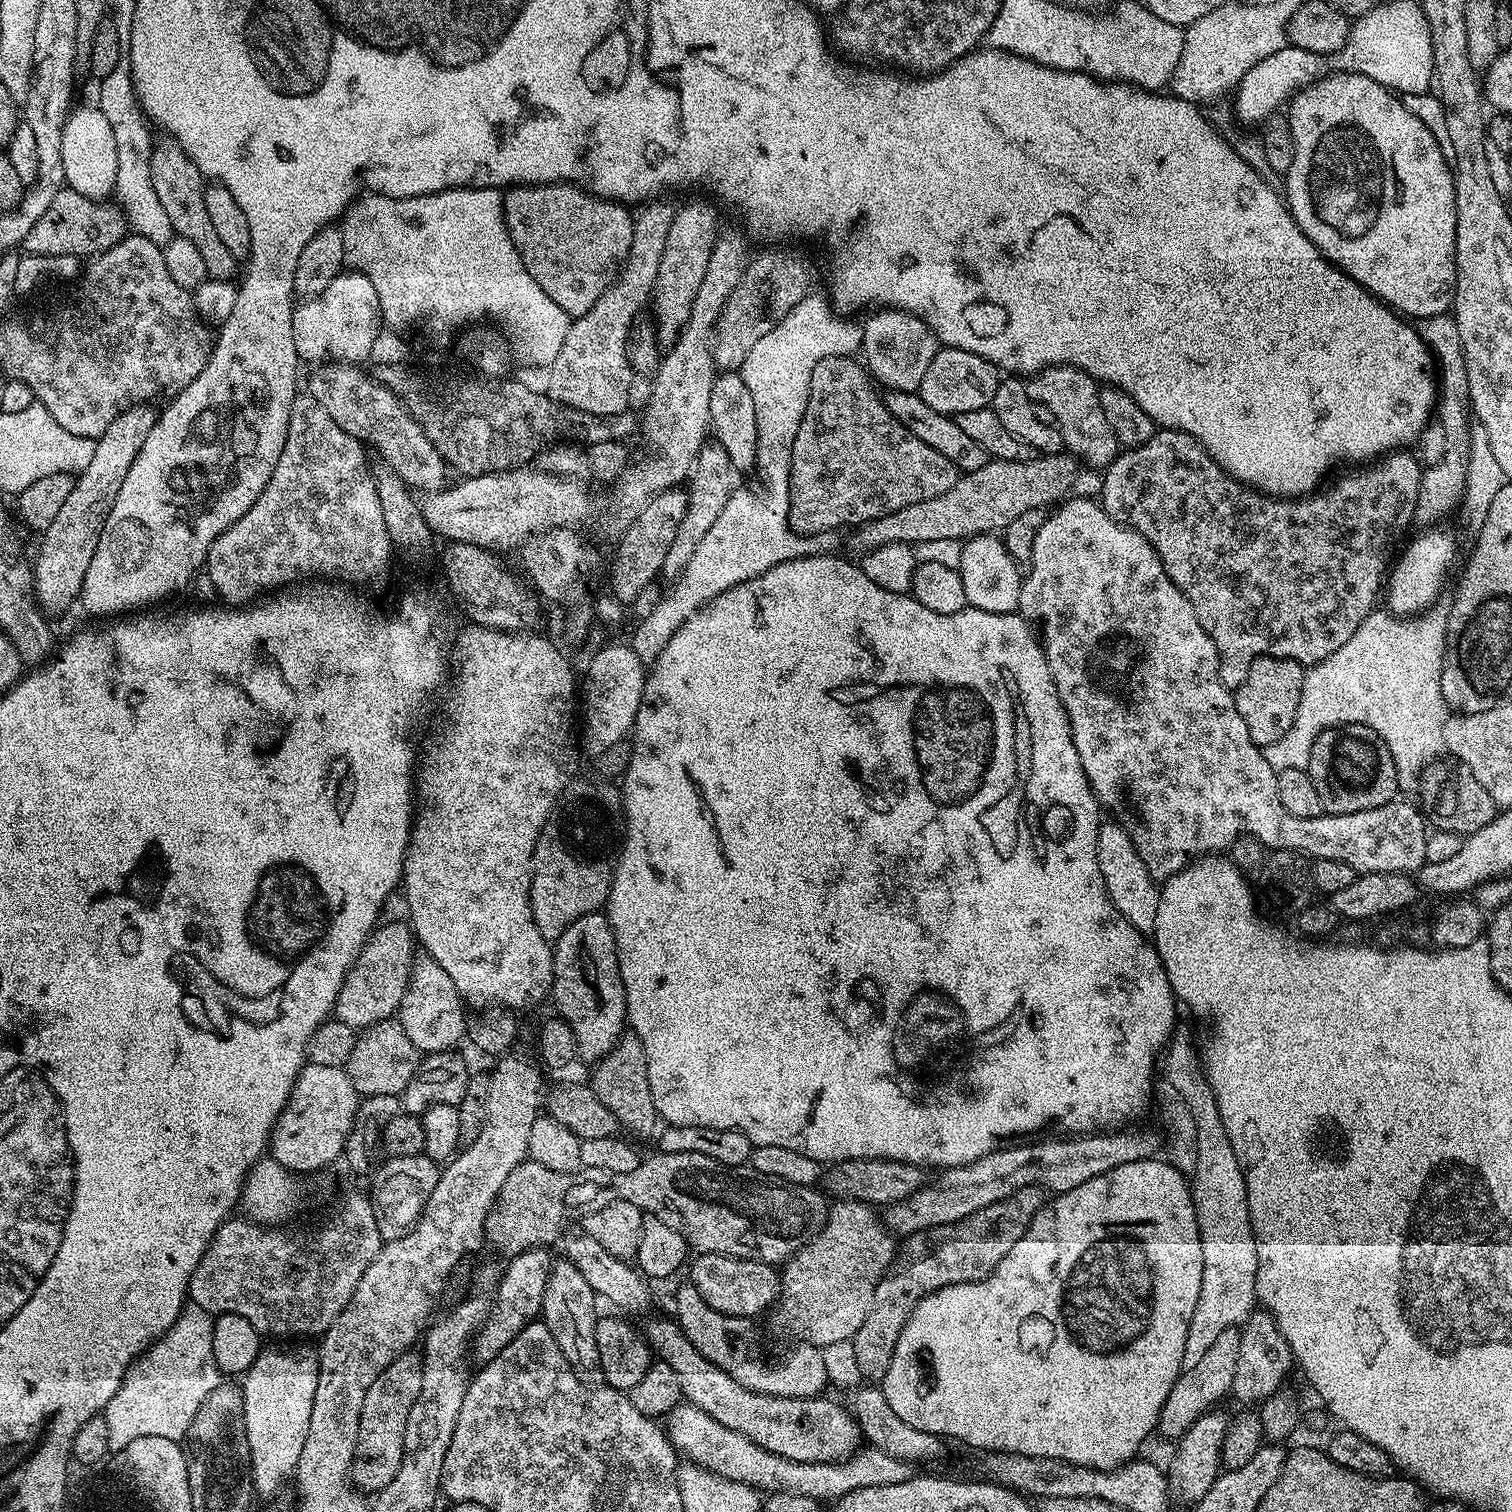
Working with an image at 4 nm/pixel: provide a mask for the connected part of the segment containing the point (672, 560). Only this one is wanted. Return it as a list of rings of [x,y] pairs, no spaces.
[[[717,442],[705,443],[696,456],[696,466],[692,470],[690,479],[686,484],[688,494],[688,509],[682,514],[682,522],[678,522],[678,534],[674,534],[674,542],[670,542],[670,550],[666,550],[666,562],[662,572],[666,577],[675,578],[690,562],[690,554],[694,554],[698,542],[706,538],[706,530],[714,526],[718,514],[722,514],[722,506],[726,506],[728,495],[732,493],[734,481],[728,477],[728,471],[733,471],[733,464],[727,456],[726,450]]]

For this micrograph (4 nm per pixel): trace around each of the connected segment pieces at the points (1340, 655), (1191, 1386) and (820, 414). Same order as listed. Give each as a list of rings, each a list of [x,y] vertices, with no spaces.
[[[1433,607],[1415,618],[1397,618],[1384,610],[1373,610],[1362,626],[1350,634],[1350,638],[1330,658],[1313,664],[1304,673],[1302,698],[1298,702],[1298,714],[1294,726],[1262,751],[1271,771],[1305,770],[1310,762],[1314,742],[1329,730],[1340,730],[1343,724],[1361,724],[1373,728],[1380,735],[1379,743],[1392,756],[1396,767],[1396,782],[1401,793],[1417,791],[1427,764],[1445,755],[1444,727],[1450,709],[1442,694],[1442,670],[1448,643],[1448,608]]]
[[[1240,1328],[1222,1330],[1221,1336],[1217,1337],[1217,1341],[1206,1350],[1201,1361],[1197,1365],[1181,1371],[1160,1411],[1157,1424],[1159,1435],[1162,1434],[1173,1440],[1180,1439],[1202,1414],[1211,1411],[1217,1405],[1215,1403],[1218,1400],[1231,1393],[1234,1371],[1237,1369],[1241,1334]]]
[[[827,356],[822,358],[822,362],[818,362],[818,366],[814,366],[814,370],[810,374],[810,394],[806,402],[806,410],[802,414],[802,422],[798,426],[798,434],[794,434],[794,446],[790,457],[792,465],[788,468],[789,478],[787,477],[786,480],[790,489],[788,527],[793,532],[808,536],[814,535],[816,532],[843,529],[843,524],[857,526],[866,520],[882,518],[894,511],[902,510],[906,506],[926,502],[927,499],[946,494],[957,480],[958,469],[949,460],[942,458],[942,454],[938,454],[938,450],[930,450],[930,446],[926,446],[926,442],[922,442],[922,438],[914,438],[914,434],[910,434],[910,430],[906,426],[902,426],[902,422],[898,422],[892,417],[890,410],[884,405],[881,393],[879,391],[876,393],[872,389],[874,384],[869,373],[860,364],[856,365],[854,361],[852,356]]]

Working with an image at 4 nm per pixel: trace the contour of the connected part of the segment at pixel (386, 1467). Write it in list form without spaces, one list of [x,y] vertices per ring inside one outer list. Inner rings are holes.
[[[419,1351],[402,1353],[366,1390],[366,1402],[362,1402],[360,1415],[360,1441],[356,1443],[356,1457],[352,1460],[352,1483],[364,1494],[380,1492],[398,1474],[404,1453],[406,1418],[410,1418],[410,1406],[418,1402],[418,1390],[422,1390],[422,1370],[424,1358]],[[369,1492],[369,1493],[368,1493]]]

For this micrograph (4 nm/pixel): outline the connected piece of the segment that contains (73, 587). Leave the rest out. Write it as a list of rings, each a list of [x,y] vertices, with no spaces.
[[[146,404],[128,408],[97,437],[89,465],[79,471],[72,492],[62,503],[54,520],[43,529],[32,567],[34,598],[45,615],[60,614],[72,604],[75,605],[109,510],[117,500],[118,491],[121,490],[134,458],[156,424],[157,411],[150,408],[152,407]]]

